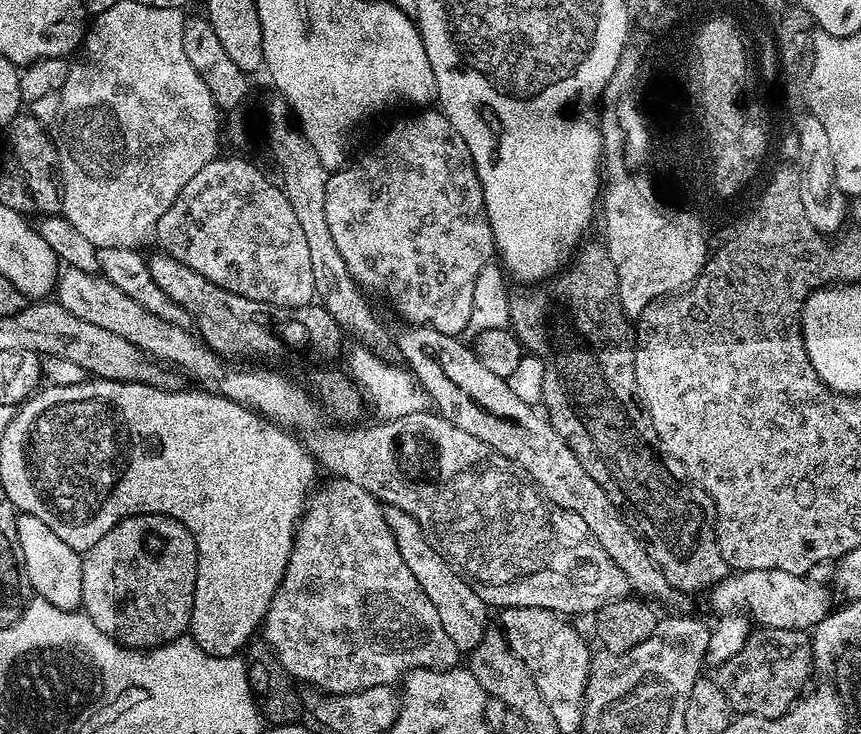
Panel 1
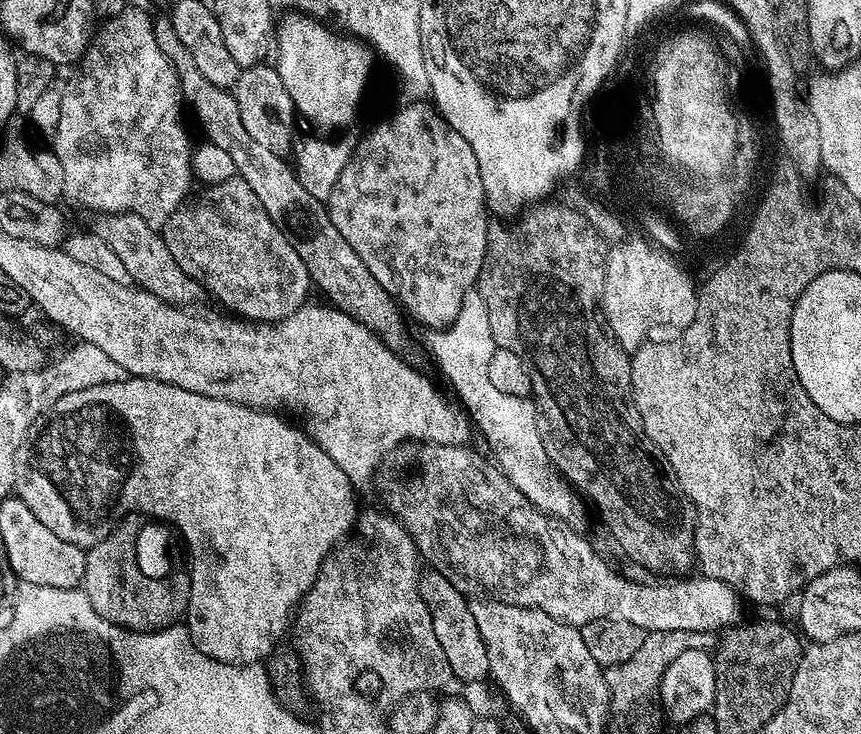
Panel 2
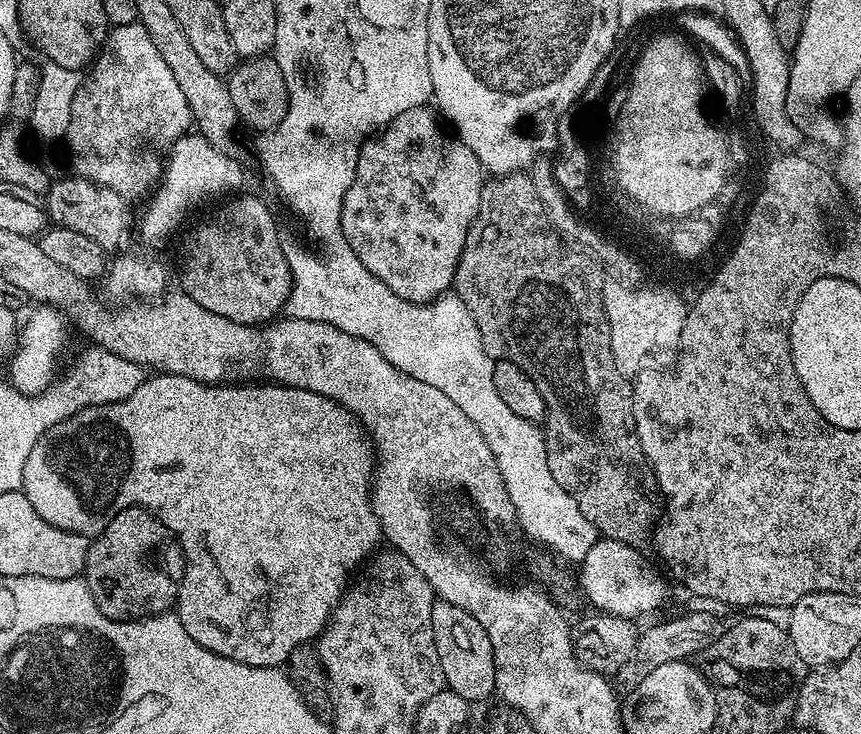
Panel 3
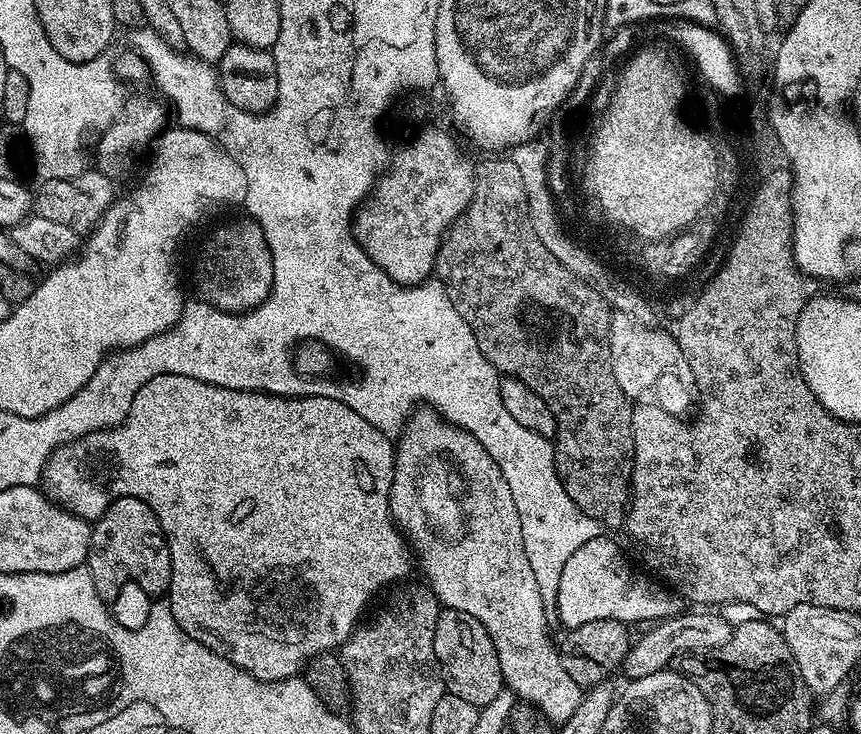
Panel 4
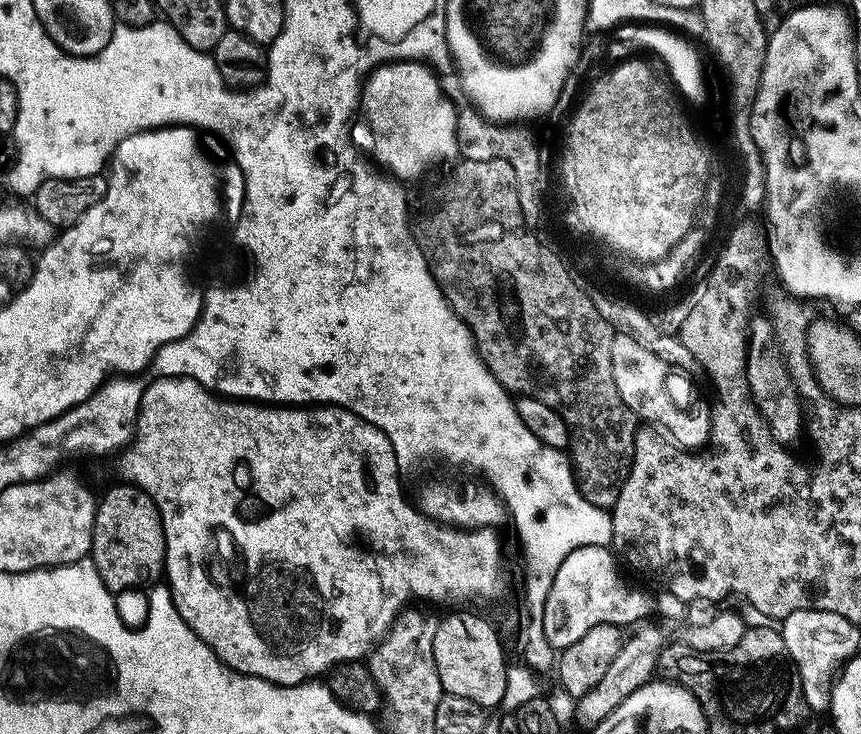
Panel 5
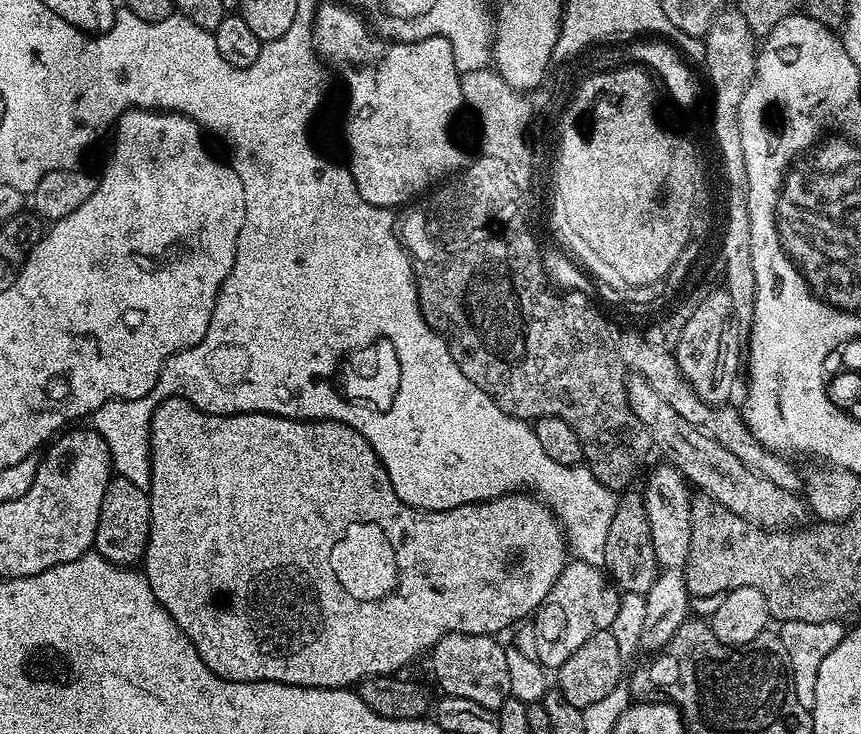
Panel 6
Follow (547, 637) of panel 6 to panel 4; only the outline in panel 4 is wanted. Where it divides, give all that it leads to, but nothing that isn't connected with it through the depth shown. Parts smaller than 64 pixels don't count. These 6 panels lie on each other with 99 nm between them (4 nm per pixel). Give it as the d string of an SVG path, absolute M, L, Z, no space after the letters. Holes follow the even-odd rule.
M598 534L590 542L577 545L575 551L571 552L559 579L554 606L558 608L561 622L570 630L598 620L622 621L632 626L634 622L650 624L679 615L685 609L685 601L655 579L652 580L628 564L614 541Z

